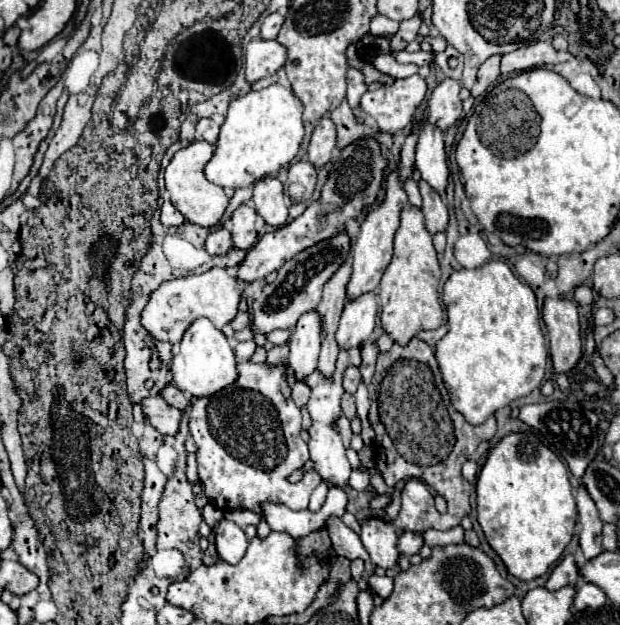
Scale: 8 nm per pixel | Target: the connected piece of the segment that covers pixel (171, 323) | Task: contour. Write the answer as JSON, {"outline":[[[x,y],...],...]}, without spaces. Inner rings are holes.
{"outline":[[[212,268],[198,276],[184,276],[184,278],[176,278],[170,282],[162,282],[150,294],[150,300],[142,310],[140,322],[152,338],[170,342],[170,344],[178,344],[182,340],[184,330],[200,316],[208,318],[220,330],[238,312],[240,292],[236,286],[238,286],[238,280],[232,276],[232,272],[224,268]]]}

